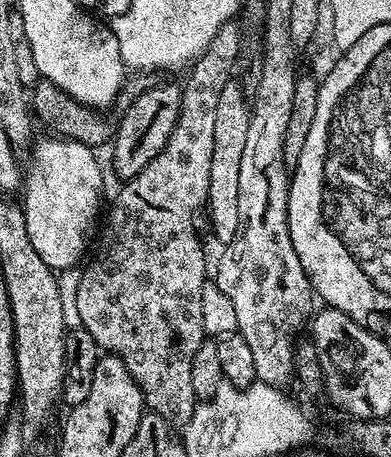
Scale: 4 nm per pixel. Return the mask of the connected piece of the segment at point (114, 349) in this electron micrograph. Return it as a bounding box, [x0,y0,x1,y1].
[76,22,243,422]

